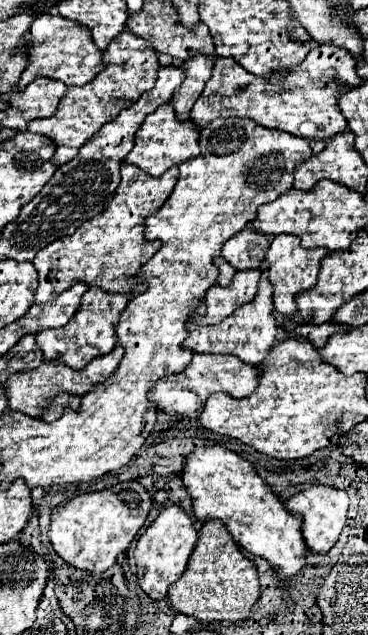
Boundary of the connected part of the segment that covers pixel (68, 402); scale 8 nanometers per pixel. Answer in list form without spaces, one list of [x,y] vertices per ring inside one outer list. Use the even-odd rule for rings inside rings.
[[[59,393],[59,395],[53,399],[51,407],[43,413],[43,421],[53,423],[53,421],[57,421],[57,419],[63,415],[65,409],[73,409],[73,411],[77,411],[79,405],[81,405],[81,399],[79,399],[79,397],[69,395],[69,393]]]

